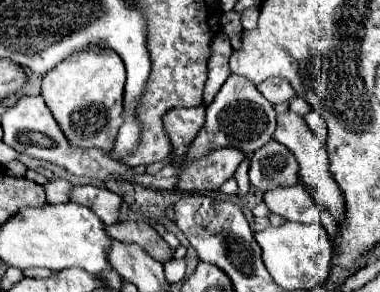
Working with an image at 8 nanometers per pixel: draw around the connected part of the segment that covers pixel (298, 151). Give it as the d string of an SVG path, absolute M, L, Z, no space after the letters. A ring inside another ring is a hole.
M291 111L283 113L283 115L277 115L277 129L273 133L273 139L279 141L281 145L285 145L297 159L299 163L299 179L315 189L319 193L319 201L321 205L331 213L331 217L335 219L335 223L339 225L339 221L343 221L343 193L339 193L339 185L335 185L335 179L331 177L331 171L329 171L329 159L327 159L327 151L325 151L325 145L323 141L319 141L311 129L307 129L307 121Z

